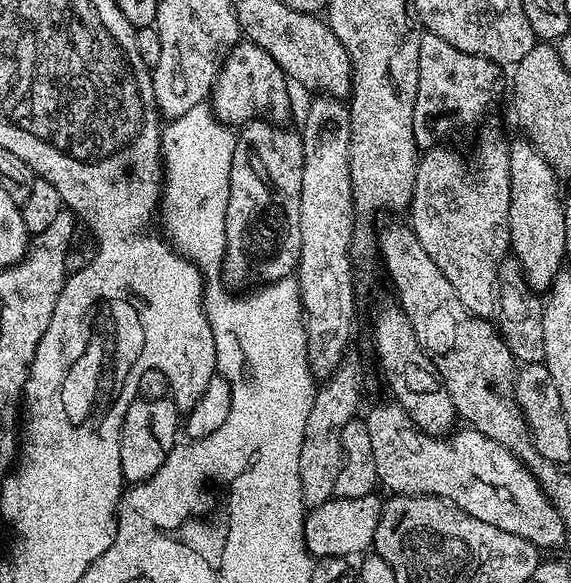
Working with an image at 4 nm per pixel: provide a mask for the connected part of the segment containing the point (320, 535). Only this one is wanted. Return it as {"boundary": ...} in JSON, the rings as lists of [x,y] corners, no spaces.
{"boundary":[[[374,493],[346,499],[334,497],[312,508],[305,517],[305,547],[314,560],[327,557],[345,559],[349,555],[360,556],[368,552],[373,546],[373,534],[381,516],[383,499],[379,495]]]}

